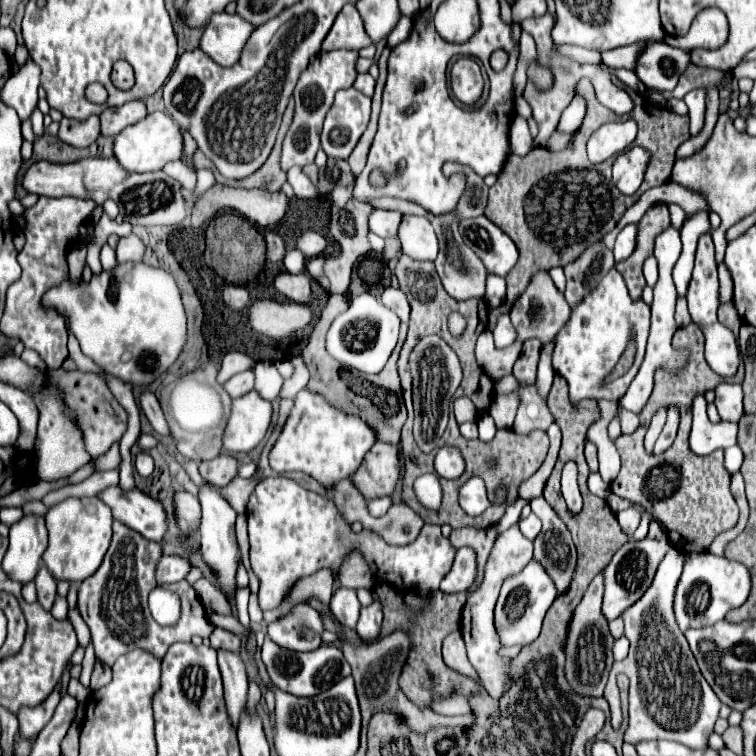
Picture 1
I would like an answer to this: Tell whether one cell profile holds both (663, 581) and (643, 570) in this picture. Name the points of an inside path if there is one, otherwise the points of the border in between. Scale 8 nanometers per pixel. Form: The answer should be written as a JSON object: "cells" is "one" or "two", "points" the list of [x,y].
{"cells":"two","points":[[621,617],[621,613],[626,608],[632,606],[648,590],[660,565],[661,557],[664,557],[671,547]]}

